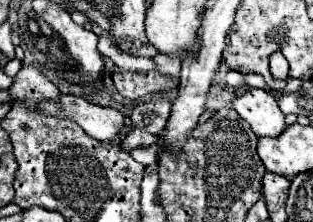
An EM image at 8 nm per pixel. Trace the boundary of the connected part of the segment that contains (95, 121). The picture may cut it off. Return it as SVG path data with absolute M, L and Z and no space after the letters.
M60 96L58 104L38 104L42 112L50 112L52 116L70 116L78 126L84 128L84 132L96 140L114 140L122 128L128 128L124 124L124 114L114 108L104 108L98 104L88 102L82 96Z

